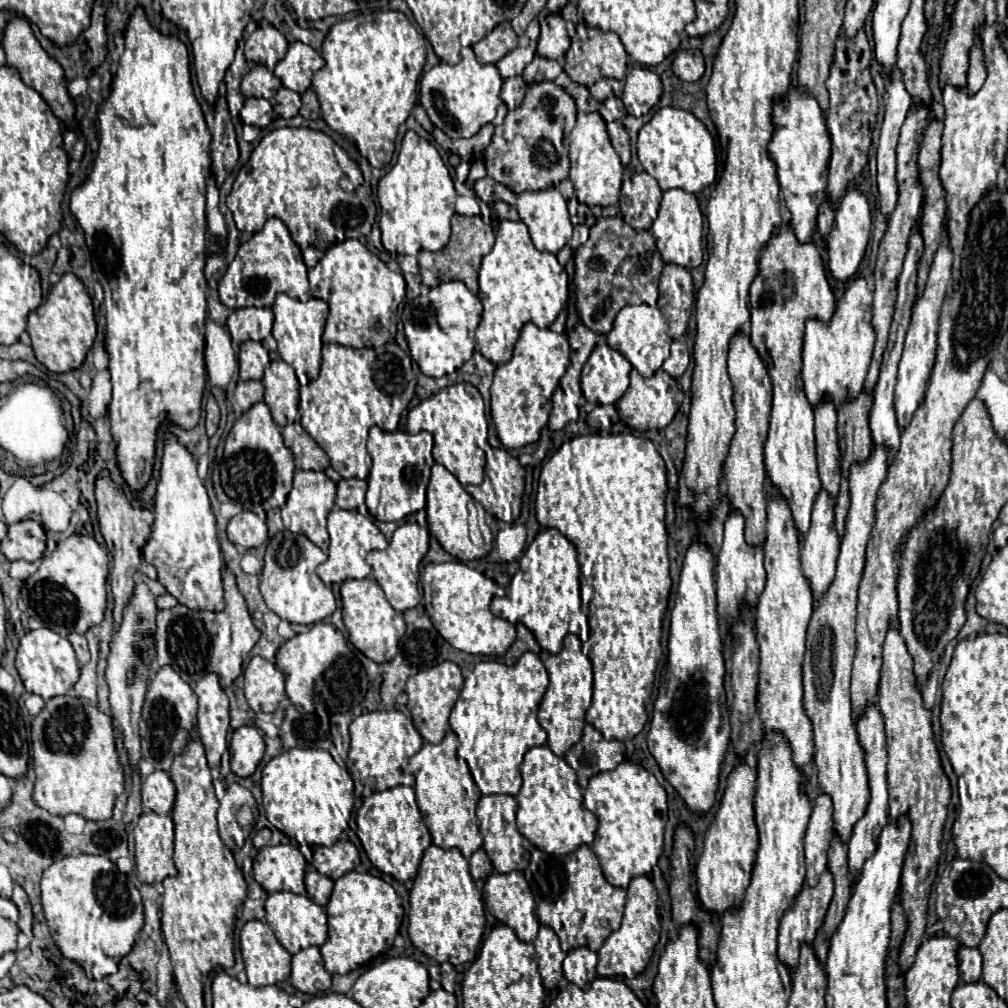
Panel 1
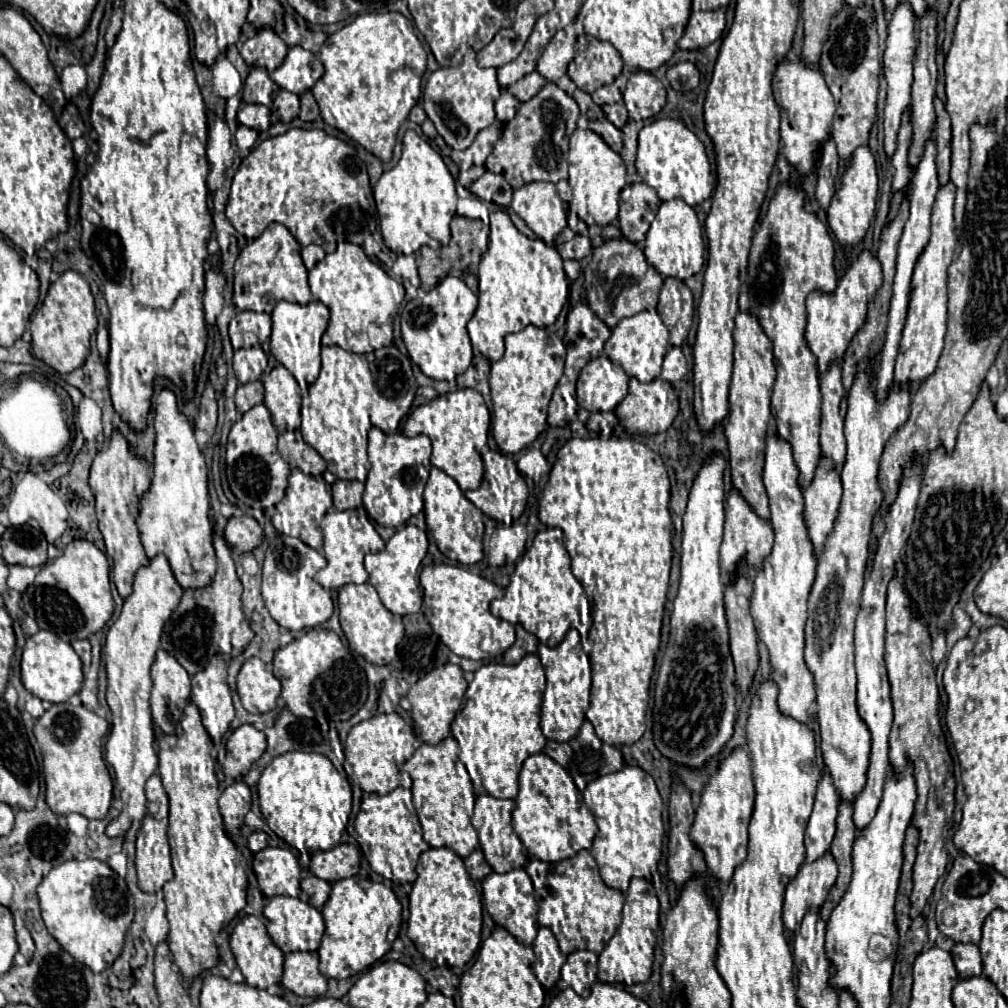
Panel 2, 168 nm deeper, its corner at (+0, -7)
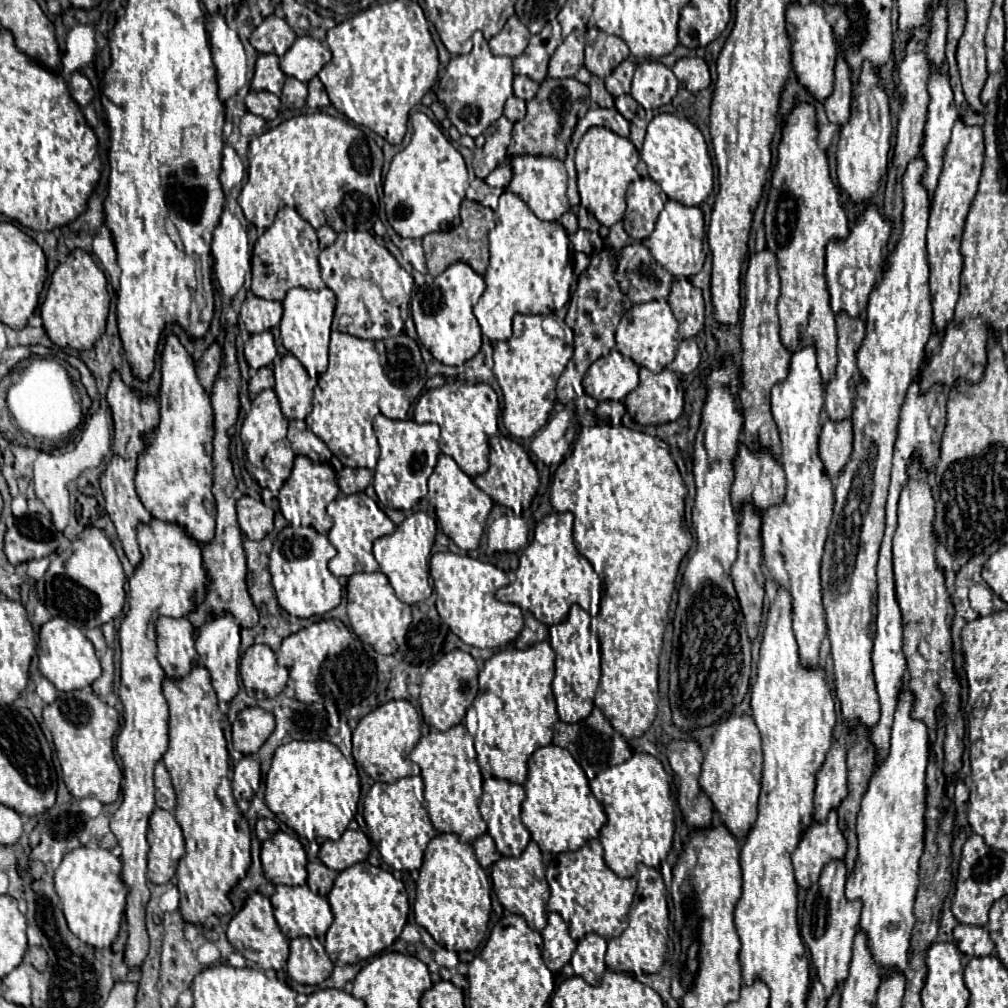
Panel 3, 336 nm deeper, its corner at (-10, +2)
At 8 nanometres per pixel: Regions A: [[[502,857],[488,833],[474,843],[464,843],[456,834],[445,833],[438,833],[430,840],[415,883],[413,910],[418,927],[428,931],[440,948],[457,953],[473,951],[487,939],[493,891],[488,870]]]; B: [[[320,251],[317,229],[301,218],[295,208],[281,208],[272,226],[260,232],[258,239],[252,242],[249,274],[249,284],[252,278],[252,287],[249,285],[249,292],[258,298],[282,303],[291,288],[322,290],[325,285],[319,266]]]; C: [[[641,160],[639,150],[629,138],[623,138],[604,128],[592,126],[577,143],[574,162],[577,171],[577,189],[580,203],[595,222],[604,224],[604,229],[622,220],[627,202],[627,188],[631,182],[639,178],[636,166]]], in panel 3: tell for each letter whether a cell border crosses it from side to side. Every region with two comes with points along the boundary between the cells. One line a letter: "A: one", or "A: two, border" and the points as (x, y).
A: two, border (473, 843), (472, 847), (477, 861), (487, 870)
B: one
C: one

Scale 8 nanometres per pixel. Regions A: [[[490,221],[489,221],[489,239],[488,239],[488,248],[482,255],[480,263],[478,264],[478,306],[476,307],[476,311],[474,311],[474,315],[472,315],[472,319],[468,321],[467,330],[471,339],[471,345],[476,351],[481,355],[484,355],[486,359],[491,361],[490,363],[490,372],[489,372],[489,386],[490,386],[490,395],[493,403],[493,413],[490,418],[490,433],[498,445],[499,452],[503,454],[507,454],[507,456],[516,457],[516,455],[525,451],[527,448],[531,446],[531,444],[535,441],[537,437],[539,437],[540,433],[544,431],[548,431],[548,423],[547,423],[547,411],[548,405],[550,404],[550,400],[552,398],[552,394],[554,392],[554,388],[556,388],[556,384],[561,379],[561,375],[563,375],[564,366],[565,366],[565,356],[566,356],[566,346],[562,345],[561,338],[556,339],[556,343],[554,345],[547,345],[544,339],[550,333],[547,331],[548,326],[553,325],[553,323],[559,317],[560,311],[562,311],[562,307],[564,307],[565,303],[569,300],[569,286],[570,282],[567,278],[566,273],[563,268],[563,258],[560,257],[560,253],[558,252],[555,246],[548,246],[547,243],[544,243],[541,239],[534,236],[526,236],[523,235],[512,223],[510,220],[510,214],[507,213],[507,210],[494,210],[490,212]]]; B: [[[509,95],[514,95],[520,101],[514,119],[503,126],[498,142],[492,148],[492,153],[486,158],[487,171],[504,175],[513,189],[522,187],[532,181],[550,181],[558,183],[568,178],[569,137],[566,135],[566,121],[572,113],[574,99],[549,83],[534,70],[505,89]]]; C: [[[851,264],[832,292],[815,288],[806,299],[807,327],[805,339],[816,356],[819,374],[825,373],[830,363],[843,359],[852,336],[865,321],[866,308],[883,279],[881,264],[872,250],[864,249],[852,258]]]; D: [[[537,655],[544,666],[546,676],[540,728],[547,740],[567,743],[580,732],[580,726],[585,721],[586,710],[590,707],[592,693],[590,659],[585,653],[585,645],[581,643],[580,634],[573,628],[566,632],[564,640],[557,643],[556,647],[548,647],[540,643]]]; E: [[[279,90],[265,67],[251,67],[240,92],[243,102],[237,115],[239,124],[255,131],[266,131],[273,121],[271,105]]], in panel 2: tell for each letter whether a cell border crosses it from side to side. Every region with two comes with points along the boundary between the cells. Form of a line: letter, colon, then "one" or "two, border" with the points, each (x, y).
A: two, border (546, 328), (528, 324), (519, 331), (511, 332), (504, 339), (503, 354), (491, 362)
B: two, border (548, 83), (527, 101), (521, 103)
C: one
D: one
E: two, border (243, 102), (261, 103), (270, 108)

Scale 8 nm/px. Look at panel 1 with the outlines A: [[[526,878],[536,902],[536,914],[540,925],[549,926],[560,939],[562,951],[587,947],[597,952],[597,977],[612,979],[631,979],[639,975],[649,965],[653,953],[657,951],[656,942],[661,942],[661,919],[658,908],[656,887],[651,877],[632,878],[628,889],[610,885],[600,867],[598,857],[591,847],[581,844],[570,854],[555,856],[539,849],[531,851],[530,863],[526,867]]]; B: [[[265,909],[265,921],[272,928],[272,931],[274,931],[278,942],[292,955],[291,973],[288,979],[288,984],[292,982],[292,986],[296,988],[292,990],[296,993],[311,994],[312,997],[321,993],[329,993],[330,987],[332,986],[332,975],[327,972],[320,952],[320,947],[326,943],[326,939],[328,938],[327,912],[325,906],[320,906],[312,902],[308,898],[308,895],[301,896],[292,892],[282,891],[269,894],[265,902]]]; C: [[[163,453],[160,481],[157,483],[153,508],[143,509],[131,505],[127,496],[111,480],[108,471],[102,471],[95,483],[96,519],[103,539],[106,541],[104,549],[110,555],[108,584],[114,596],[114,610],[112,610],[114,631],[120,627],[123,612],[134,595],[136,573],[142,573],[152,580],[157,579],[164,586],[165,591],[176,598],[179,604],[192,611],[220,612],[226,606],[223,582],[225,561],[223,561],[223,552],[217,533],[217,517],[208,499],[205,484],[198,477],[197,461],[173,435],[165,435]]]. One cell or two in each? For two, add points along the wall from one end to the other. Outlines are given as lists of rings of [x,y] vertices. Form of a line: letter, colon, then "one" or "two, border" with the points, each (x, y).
A: two, border (627, 889), (621, 922), (603, 942), (597, 952)
B: two, border (319, 947), (311, 945), (300, 949), (292, 955)
C: two, border (152, 508), (154, 519), (151, 534), (143, 546), (142, 554), (156, 571), (157, 578)

